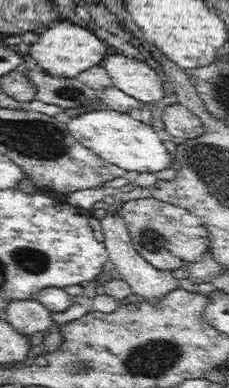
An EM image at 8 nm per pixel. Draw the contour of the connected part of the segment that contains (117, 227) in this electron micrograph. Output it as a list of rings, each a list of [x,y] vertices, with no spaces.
[[[120,211],[107,214],[99,220],[101,223],[101,231],[106,238],[104,245],[109,255],[109,261],[118,269],[118,273],[122,275],[122,279],[130,285],[132,294],[138,298],[154,300],[155,302],[169,291],[179,287],[179,281],[173,272],[164,269],[156,269],[145,259],[140,257],[140,254],[135,250],[131,242],[128,226],[124,221],[124,216],[120,214]]]

